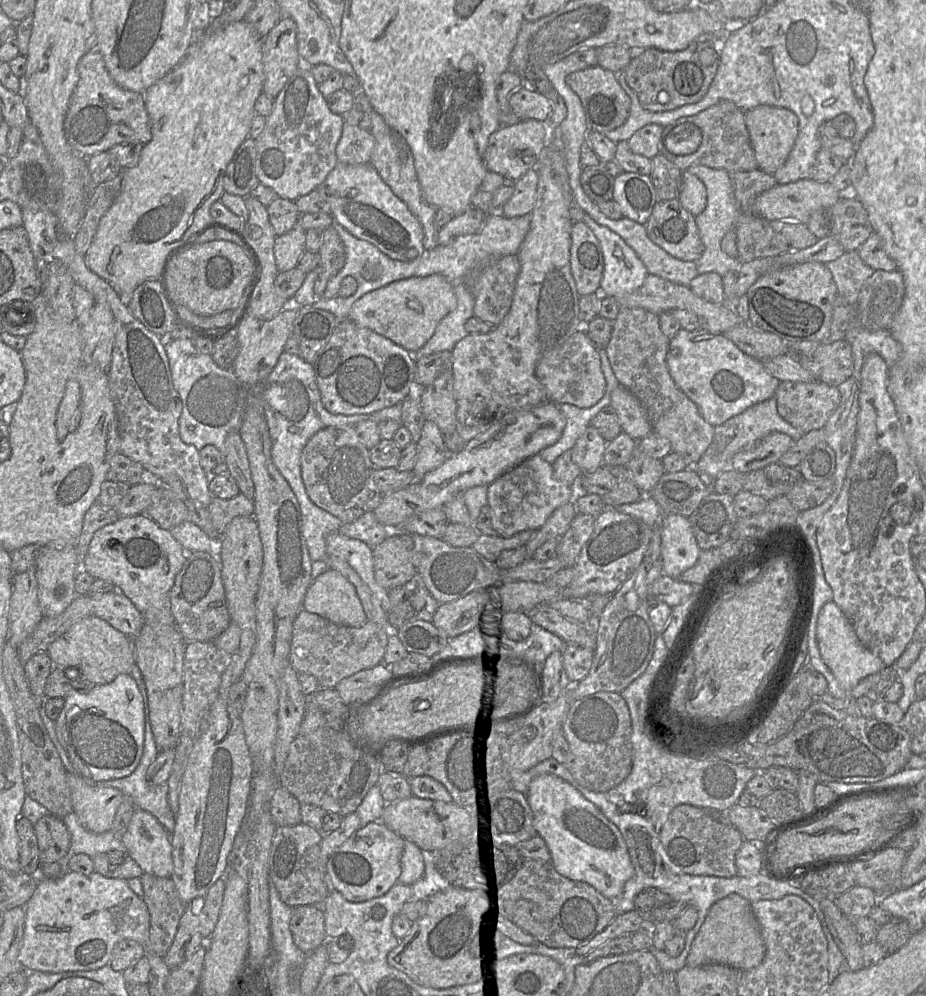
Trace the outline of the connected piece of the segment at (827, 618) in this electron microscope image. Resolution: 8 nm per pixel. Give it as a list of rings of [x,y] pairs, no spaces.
[[[833,600],[827,602],[820,610],[815,636],[822,660],[840,687],[847,692],[850,692],[863,678],[880,672],[885,667],[883,661],[862,644],[850,620]]]

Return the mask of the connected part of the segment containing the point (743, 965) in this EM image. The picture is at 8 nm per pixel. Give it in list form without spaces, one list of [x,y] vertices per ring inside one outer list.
[[[731,893],[711,906],[692,942],[686,966],[722,964],[735,969],[750,970],[763,961],[765,952],[765,944],[750,902],[736,893]]]

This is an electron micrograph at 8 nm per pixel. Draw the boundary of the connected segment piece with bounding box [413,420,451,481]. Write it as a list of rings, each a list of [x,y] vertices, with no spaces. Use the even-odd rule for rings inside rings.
[[[425,420],[417,445],[417,460],[413,468],[415,481],[421,480],[428,472],[441,466],[451,456],[438,426],[430,420]]]

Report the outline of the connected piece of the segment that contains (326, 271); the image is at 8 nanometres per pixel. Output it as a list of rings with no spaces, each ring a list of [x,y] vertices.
[[[333,225],[324,230],[324,238],[320,254],[320,273],[314,283],[314,294],[322,297],[330,278],[335,276],[345,265],[345,246]]]

